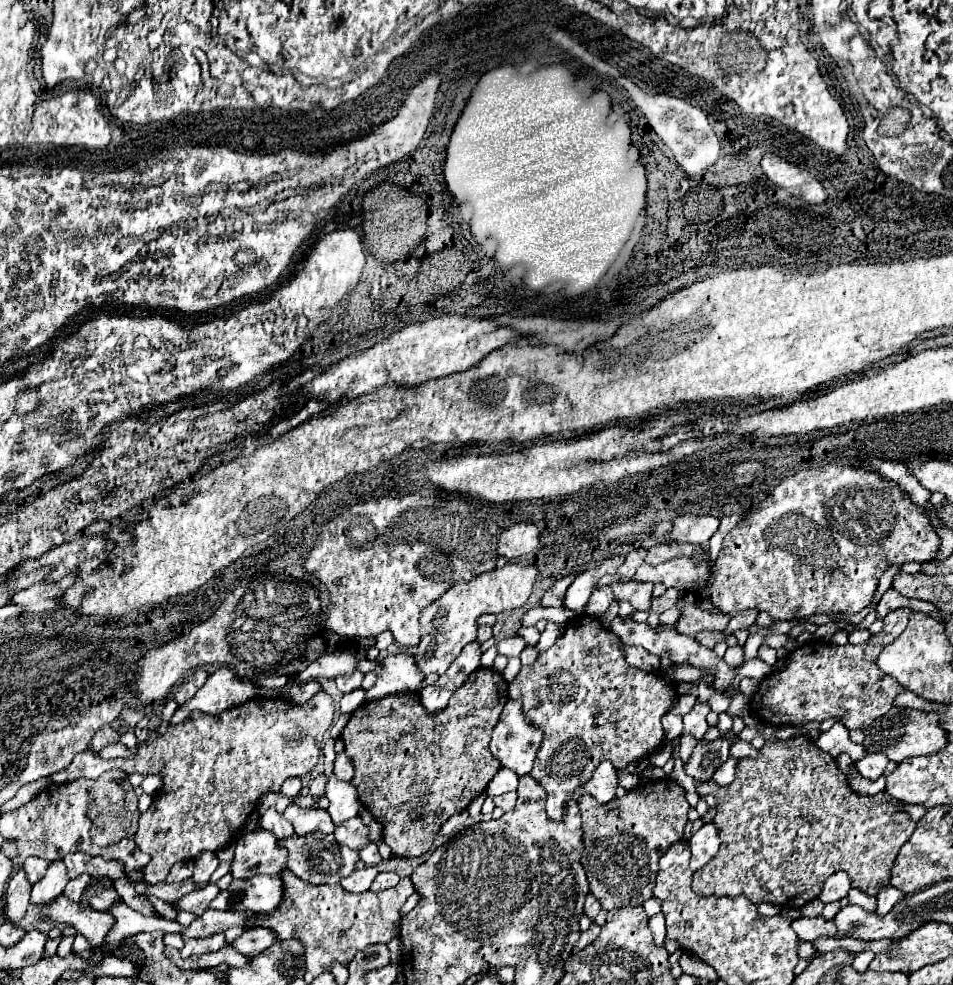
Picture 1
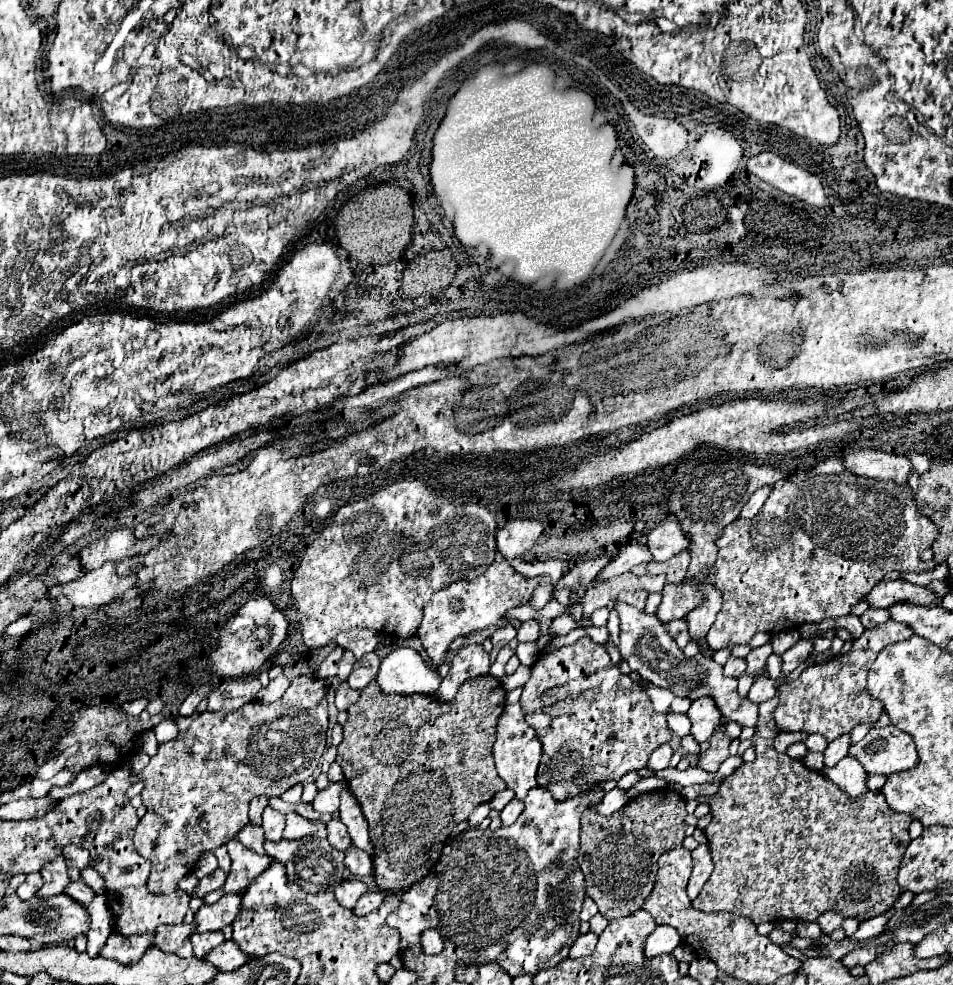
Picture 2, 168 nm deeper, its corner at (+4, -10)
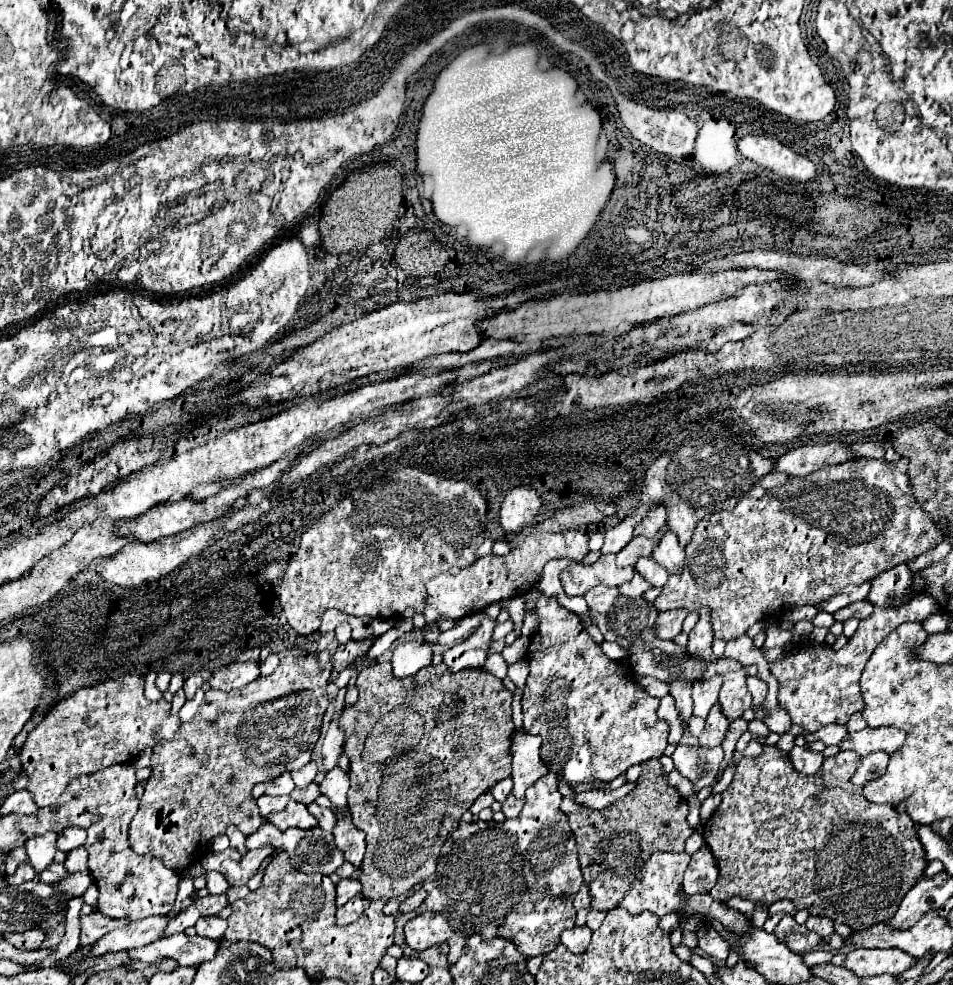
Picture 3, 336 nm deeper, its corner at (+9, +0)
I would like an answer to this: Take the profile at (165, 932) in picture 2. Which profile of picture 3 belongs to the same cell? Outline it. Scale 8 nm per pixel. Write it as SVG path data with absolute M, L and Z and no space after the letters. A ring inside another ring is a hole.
M148 916L142 920L134 920L122 928L116 928L104 938L100 938L96 946L92 946L92 954L104 954L104 950L132 950L148 946L162 938L168 920L168 916Z

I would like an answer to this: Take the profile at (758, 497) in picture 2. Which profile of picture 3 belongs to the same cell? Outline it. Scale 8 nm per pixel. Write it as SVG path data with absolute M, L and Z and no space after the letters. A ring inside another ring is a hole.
M778 472L778 474L766 474L760 480L760 486L766 488L766 490L770 490L770 488L776 488L776 486L782 486L786 480L788 480L788 474L782 474L782 472Z

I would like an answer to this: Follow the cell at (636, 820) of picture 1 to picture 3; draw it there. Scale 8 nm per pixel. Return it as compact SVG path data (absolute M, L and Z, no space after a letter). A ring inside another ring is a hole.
M650 760L642 762L642 774L638 788L630 792L626 798L614 802L612 806L604 810L594 810L594 808L580 808L580 812L570 814L570 828L576 836L576 846L578 846L578 860L580 868L584 874L584 882L590 888L590 898L592 898L592 908L594 910L612 910L620 904L620 900L628 894L632 886L632 878L638 874L638 870L644 866L644 862L654 854L654 852L682 852L684 850L684 840L692 834L692 830L686 824L688 816L688 802L678 794L674 786L668 784L668 778L662 776L660 772L660 762Z

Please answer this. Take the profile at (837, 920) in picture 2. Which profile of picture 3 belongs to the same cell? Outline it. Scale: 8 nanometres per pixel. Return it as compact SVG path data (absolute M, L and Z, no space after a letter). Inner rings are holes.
M810 916L806 926L808 926L808 930L820 934L822 938L826 938L834 932L834 922L830 918L824 918L824 916Z

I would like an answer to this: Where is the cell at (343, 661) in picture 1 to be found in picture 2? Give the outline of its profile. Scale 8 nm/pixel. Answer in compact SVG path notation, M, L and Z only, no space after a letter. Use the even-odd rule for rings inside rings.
M337 646L337 648L321 662L321 666L319 666L319 670L317 670L317 676L321 676L321 678L337 676L337 664L339 664L341 656L343 656L343 648Z

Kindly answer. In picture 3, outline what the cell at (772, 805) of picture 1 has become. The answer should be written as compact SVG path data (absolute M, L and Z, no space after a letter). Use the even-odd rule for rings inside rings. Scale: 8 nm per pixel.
M764 746L762 754L756 758L742 758L736 766L734 772L734 780L730 782L730 786L722 792L722 802L716 808L716 812L710 816L710 820L704 824L704 840L708 844L708 848L712 850L716 862L718 862L718 880L716 886L710 888L710 896L718 902L728 902L730 898L738 896L742 900L750 900L754 904L764 904L766 908L778 900L792 900L794 906L800 910L808 910L810 914L816 916L828 916L834 922L844 922L848 924L854 932L862 932L872 924L878 924L886 918L890 918L896 912L896 906L900 904L900 898L904 898L904 894L920 880L924 868L926 868L926 854L922 850L922 844L916 836L916 824L908 818L908 814L900 814L896 808L892 806L876 806L872 802L868 802L862 794L862 786L854 786L852 784L852 776L856 772L860 764L860 756L856 752L840 752L834 758L824 760L824 766L815 774L802 774L790 764L790 758L786 752L782 752L778 746Z

